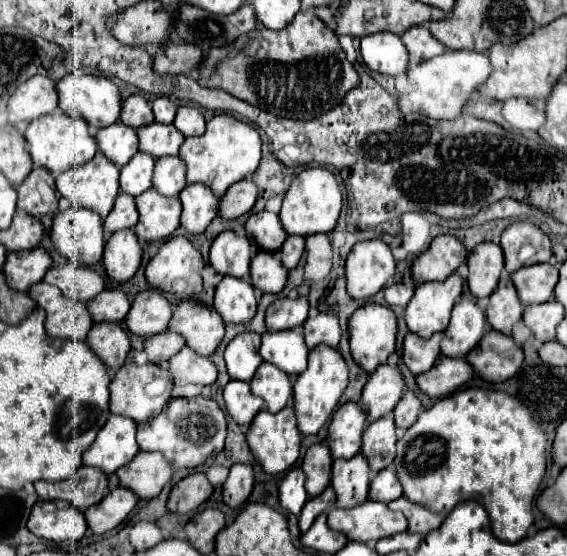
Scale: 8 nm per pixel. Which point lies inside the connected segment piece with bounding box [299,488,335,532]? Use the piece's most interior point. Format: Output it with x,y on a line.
324,502

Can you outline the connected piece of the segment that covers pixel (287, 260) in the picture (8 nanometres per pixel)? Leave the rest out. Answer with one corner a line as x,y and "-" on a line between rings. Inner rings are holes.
287,236
287,240
281,246
281,262
287,270
295,268
301,260
301,254
305,250
305,238
301,236

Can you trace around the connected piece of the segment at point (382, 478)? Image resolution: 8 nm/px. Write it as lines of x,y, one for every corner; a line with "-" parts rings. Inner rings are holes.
385,468
373,476
369,486
369,498
377,502
391,502
395,498
401,498
401,484
397,482
397,474
393,474
393,468

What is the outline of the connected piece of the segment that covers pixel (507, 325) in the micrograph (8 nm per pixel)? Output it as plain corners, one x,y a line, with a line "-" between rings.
503,276
499,280
497,290
489,296
489,304
485,308
487,322
499,330
505,336
511,336
511,328
515,322
521,320
523,314
523,304
517,298
515,286
509,276

